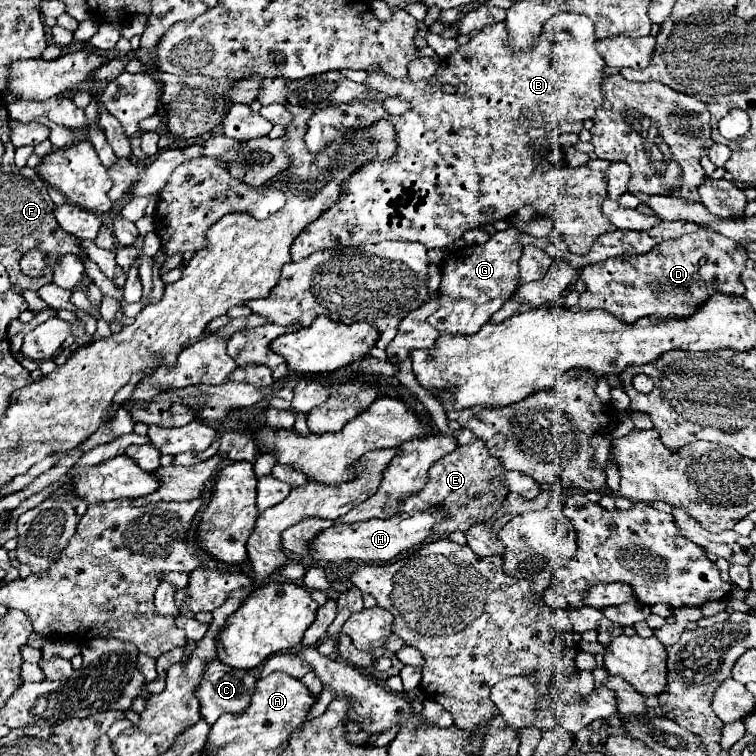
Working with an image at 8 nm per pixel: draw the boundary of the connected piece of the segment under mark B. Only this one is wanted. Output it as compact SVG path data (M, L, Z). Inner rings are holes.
M579 13L555 15L549 19L543 35L529 53L511 53L505 49L505 35L507 31L503 23L485 25L477 37L473 37L467 45L457 47L455 53L443 59L439 71L425 81L385 77L381 69L367 71L369 75L363 85L369 93L381 91L385 97L403 97L411 103L411 109L403 115L389 115L383 109L385 97L381 101L373 101L373 97L369 97L371 101L349 101L349 105L333 105L311 115L307 121L309 129L305 143L313 153L319 153L323 147L333 143L341 127L359 129L379 119L387 119L395 125L399 151L391 163L373 161L353 173L353 177L343 185L341 201L309 223L293 241L293 261L301 261L319 249L341 249L347 245L379 243L385 239L417 241L427 249L447 247L465 231L479 227L479 223L495 223L513 217L525 205L535 207L537 215L545 215L547 211L554 226L563 235L569 251L575 255L589 255L591 245L601 233L615 231L613 223L601 211L601 201L607 197L605 173L591 171L587 165L577 169L569 167L565 153L557 147L557 137L567 131L579 131L579 123L583 127L585 119L593 119L597 105L605 99L601 97L605 61L595 47L597 37L593 21ZM445 84L453 85L457 93L443 93L441 85ZM487 207L493 207L493 213L487 213Z

